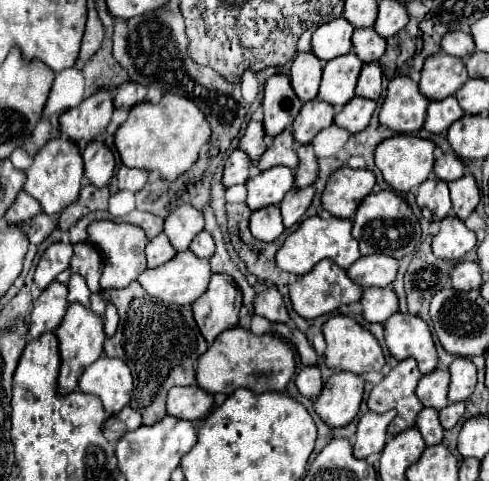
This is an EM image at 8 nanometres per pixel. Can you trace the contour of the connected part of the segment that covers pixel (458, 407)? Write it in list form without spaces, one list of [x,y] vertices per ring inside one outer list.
[[[456,402],[456,404],[450,404],[444,410],[440,410],[440,422],[442,422],[442,426],[446,430],[452,428],[464,416],[464,408],[466,408],[464,402]]]

